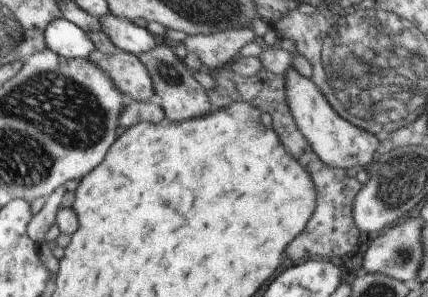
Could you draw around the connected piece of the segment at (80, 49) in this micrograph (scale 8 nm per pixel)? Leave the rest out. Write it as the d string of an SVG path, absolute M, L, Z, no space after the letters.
M67 19L51 21L45 29L46 48L68 59L87 59L95 45L87 33Z

